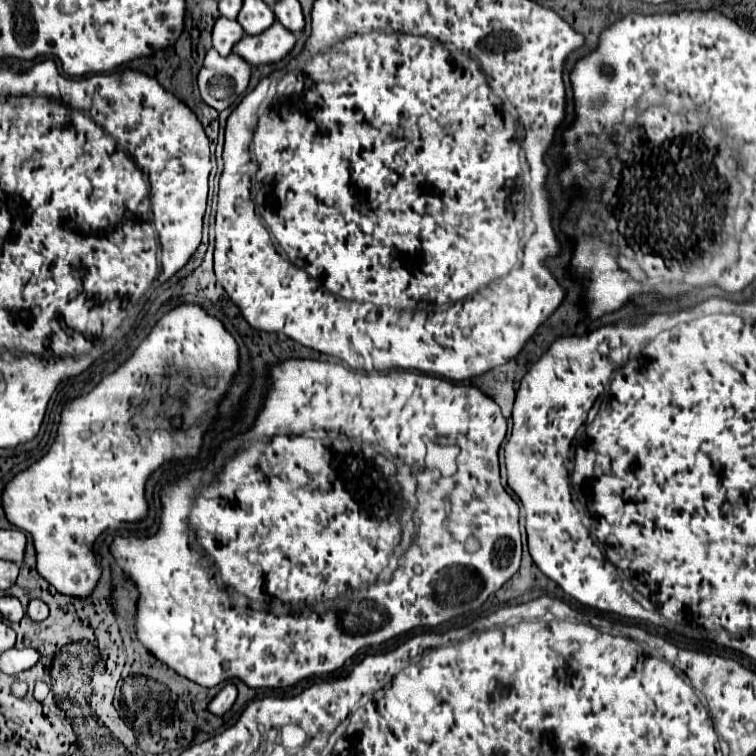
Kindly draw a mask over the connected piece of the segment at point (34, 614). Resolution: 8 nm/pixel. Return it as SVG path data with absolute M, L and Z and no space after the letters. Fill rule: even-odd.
M31 599L29 607L27 607L27 615L29 615L33 621L43 621L43 619L47 619L47 615L49 615L49 607L47 607L41 599Z

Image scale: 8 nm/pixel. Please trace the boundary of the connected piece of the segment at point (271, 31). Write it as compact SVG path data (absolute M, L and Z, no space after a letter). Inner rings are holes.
M275 21L267 31L259 35L243 35L233 45L233 51L251 65L263 65L283 59L293 49L295 41L295 33Z

